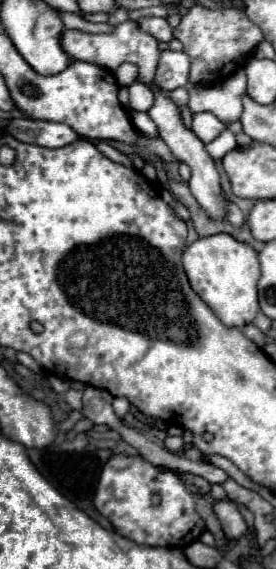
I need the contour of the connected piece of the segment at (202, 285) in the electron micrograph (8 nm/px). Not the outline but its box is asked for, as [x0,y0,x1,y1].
[183,234,259,328]

